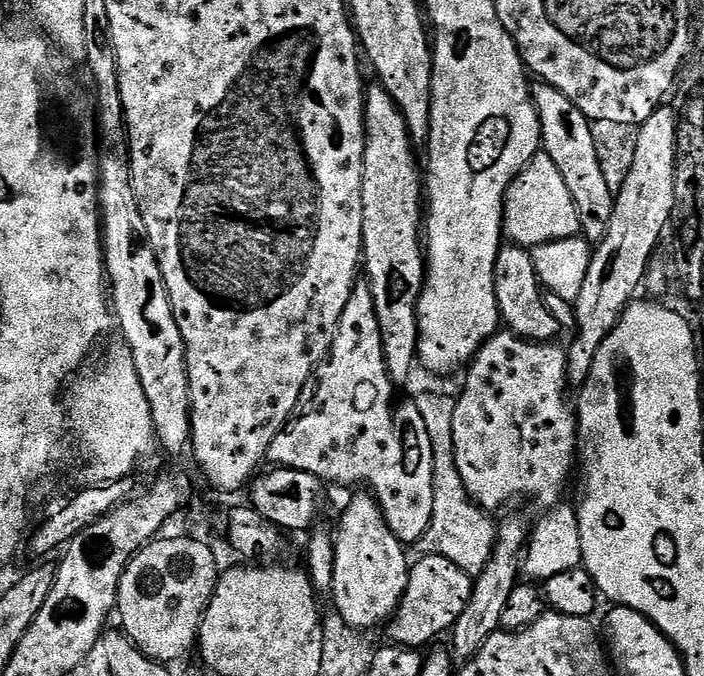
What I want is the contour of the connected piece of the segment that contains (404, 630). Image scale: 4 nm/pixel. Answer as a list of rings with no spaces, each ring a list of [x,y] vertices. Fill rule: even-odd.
[[[425,553],[421,559],[409,567],[407,587],[404,590],[403,598],[396,610],[396,615],[387,625],[388,634],[393,639],[395,645],[407,648],[421,649],[422,646],[438,637],[444,635],[456,624],[463,610],[469,604],[470,594],[473,592],[473,577],[468,572],[461,570],[460,567],[450,562],[448,558],[441,555]]]

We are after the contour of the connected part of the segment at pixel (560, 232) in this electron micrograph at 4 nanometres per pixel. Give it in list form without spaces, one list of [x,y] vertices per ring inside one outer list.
[[[536,155],[505,190],[502,232],[511,243],[529,250],[544,244],[547,240],[570,238],[580,232],[574,198],[570,198],[570,190],[566,190],[566,182],[562,182],[558,166],[554,166],[554,162],[550,162],[548,156]]]

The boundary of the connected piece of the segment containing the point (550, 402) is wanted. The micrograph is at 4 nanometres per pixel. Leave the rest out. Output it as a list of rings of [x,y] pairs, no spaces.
[[[507,330],[497,331],[495,336],[491,336],[487,342],[481,346],[480,351],[472,357],[467,365],[466,373],[468,377],[464,380],[464,389],[456,396],[456,409],[454,410],[454,454],[456,455],[456,469],[462,478],[464,488],[469,497],[485,510],[500,508],[503,504],[508,504],[511,500],[516,500],[519,496],[525,496],[528,500],[533,500],[536,504],[541,504],[541,509],[551,510],[561,503],[564,492],[564,483],[568,480],[568,475],[573,475],[574,465],[578,460],[578,425],[576,423],[576,413],[573,405],[568,405],[568,371],[566,370],[567,351],[563,347],[559,348],[556,342],[537,342],[534,340],[523,340],[521,336],[515,336],[513,332]]]

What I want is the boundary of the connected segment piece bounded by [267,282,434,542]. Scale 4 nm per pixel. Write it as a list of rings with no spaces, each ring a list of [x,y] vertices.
[[[357,282],[350,294],[350,302],[346,302],[346,310],[342,310],[342,318],[338,318],[338,326],[328,355],[321,360],[312,379],[306,382],[300,400],[296,403],[296,409],[293,410],[292,417],[286,422],[286,426],[276,435],[274,442],[270,442],[267,459],[272,460],[273,465],[281,468],[293,468],[294,470],[309,472],[311,476],[315,476],[321,482],[329,480],[332,484],[369,484],[372,487],[369,488],[371,495],[376,497],[380,509],[384,511],[384,516],[388,520],[388,525],[393,534],[401,542],[409,542],[408,540],[418,542],[423,539],[424,532],[428,529],[428,519],[432,517],[432,511],[434,510],[434,474],[432,473],[434,458],[430,446],[430,434],[426,430],[426,422],[422,422],[422,414],[418,414],[415,404],[411,402],[405,403],[406,406],[401,410],[400,417],[397,420],[392,417],[392,391],[394,391],[394,385],[392,379],[388,376],[388,367],[384,361],[382,330],[378,330],[378,318],[374,314],[374,298],[370,294],[367,283]]]

